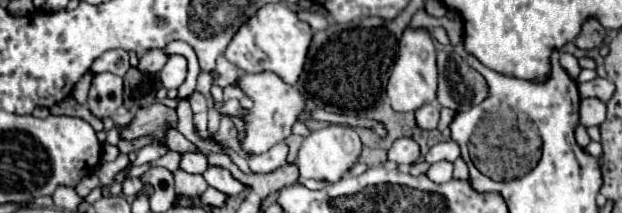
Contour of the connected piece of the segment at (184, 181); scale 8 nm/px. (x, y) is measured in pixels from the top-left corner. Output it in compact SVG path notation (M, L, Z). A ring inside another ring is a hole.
M176 170L174 178L176 178L176 194L178 196L200 196L208 188L208 184L202 176L188 174L184 170Z

